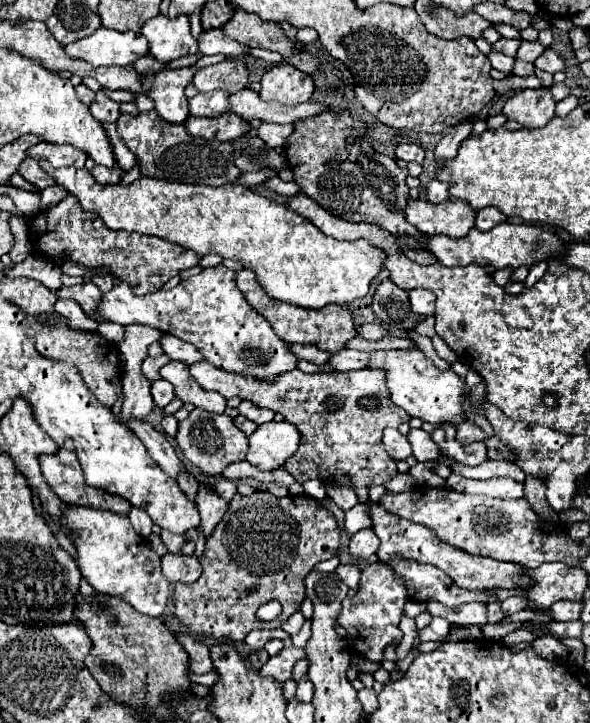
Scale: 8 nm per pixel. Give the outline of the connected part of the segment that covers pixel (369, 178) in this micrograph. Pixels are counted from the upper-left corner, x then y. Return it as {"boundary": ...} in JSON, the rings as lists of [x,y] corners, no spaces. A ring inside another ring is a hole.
{"boundary":[[[349,110],[323,112],[311,120],[293,124],[293,134],[283,146],[287,164],[295,174],[295,182],[303,194],[321,208],[347,222],[367,222],[387,228],[393,236],[423,238],[413,224],[405,220],[409,188],[405,184],[407,170],[401,170],[393,158],[375,152],[365,140],[367,124]]]}

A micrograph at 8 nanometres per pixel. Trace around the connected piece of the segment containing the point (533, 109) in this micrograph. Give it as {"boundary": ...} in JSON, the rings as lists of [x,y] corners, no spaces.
{"boundary":[[[547,88],[521,90],[505,102],[503,114],[525,128],[541,128],[555,116],[555,100]]]}

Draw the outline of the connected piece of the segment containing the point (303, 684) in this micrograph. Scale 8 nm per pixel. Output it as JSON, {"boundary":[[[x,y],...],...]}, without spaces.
{"boundary":[[[303,676],[299,680],[295,696],[299,696],[299,700],[303,700],[303,702],[311,702],[311,698],[313,698],[313,682],[307,676]]]}

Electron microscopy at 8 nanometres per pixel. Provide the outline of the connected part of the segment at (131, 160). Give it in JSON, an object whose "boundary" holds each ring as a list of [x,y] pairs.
{"boundary":[[[103,123],[103,127],[113,147],[116,160],[118,159],[118,164],[125,171],[131,170],[136,162],[136,157],[120,139],[116,131],[116,123]]]}

